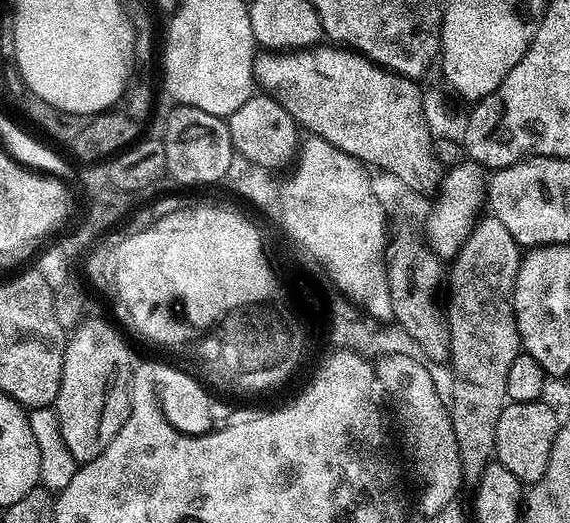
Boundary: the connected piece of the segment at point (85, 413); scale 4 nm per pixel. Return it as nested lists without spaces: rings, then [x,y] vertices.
[[[89,317],[72,328],[65,345],[55,410],[63,441],[79,465],[95,461],[111,445],[115,433],[123,429],[123,421],[129,416],[129,388],[134,370],[129,347],[111,324]]]

